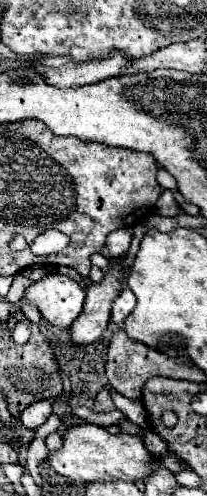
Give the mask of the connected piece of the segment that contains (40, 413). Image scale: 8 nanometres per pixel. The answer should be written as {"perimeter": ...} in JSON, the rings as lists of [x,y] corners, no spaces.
{"perimeter":[[[41,400],[41,402],[33,402],[31,406],[27,406],[23,410],[21,422],[29,430],[37,430],[41,424],[47,422],[49,416],[51,416],[51,402],[49,400]]]}

